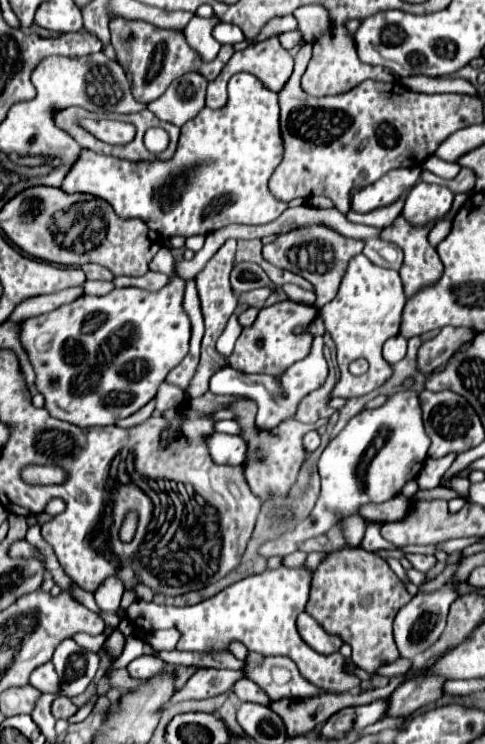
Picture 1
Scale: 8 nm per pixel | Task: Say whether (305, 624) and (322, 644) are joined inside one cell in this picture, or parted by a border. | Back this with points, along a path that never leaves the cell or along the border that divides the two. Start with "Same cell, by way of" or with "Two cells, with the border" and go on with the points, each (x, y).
Same cell, by way of (318, 637)

